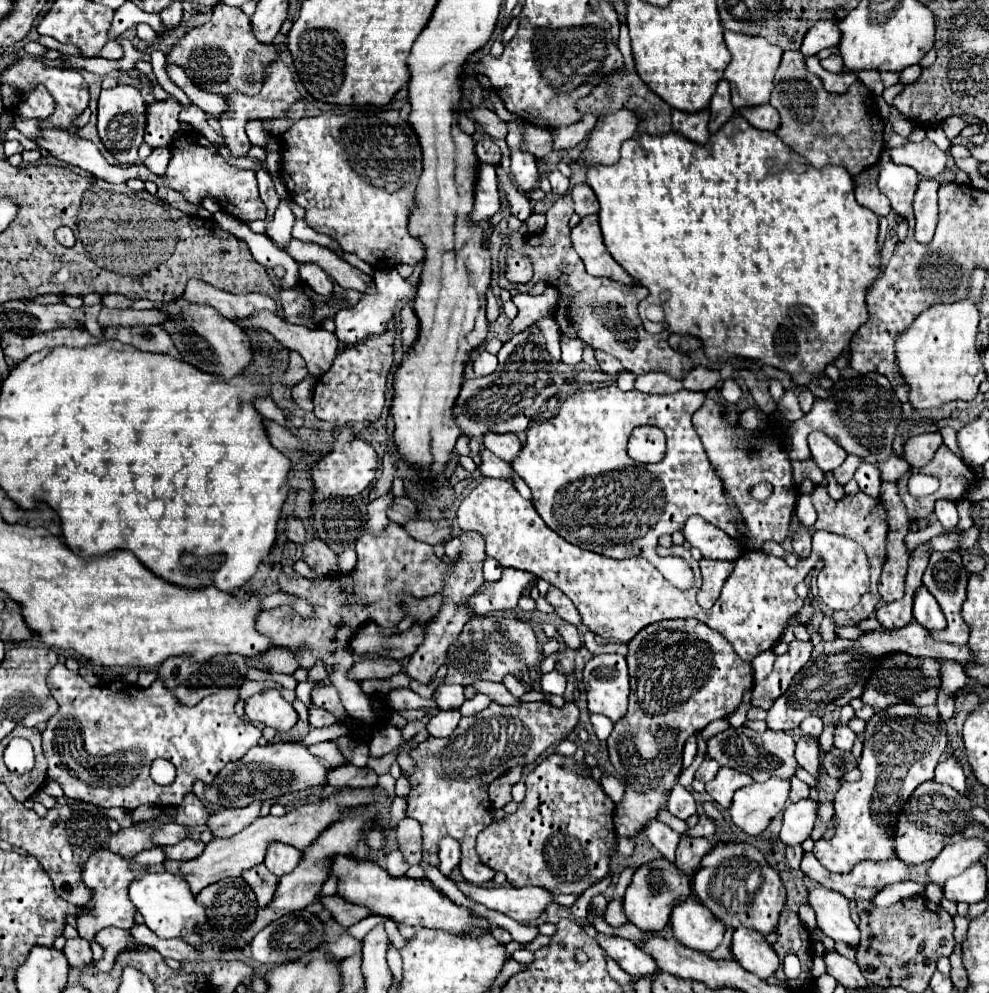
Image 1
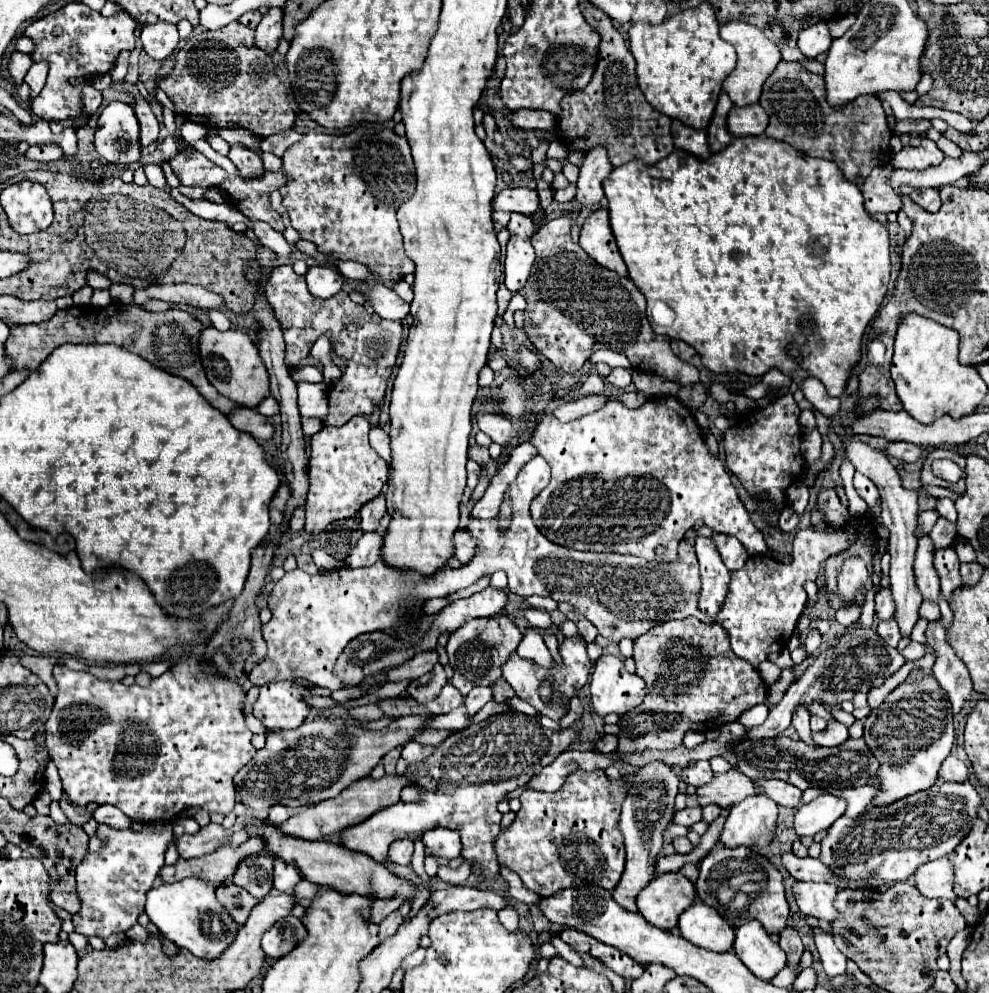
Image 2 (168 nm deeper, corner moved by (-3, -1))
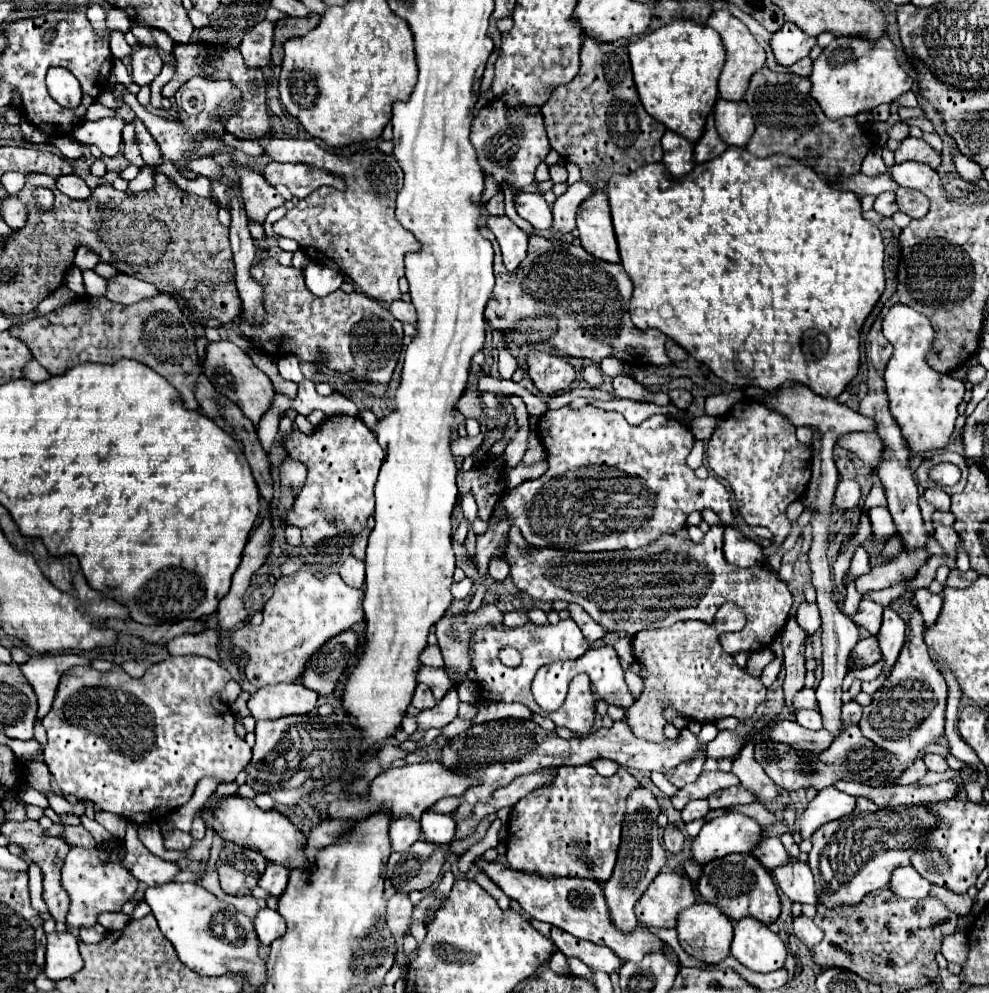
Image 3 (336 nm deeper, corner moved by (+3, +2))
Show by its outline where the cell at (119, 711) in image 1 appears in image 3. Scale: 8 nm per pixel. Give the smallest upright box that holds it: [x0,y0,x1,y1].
[42,655,252,825]

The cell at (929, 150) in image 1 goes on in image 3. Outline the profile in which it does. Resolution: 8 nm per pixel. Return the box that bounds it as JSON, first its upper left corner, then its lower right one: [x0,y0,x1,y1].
[894,137,940,169]

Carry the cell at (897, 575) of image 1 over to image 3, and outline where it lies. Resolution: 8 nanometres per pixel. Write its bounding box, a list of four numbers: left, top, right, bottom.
[854,597,884,635]

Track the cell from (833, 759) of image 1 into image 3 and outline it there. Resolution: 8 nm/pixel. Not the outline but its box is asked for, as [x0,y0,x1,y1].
[756,725,902,791]

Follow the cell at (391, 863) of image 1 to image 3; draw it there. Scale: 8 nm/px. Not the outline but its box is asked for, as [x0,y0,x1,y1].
[390,819,420,851]

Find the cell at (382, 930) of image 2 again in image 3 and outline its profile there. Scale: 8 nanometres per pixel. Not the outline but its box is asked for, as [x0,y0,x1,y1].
[386,895,414,963]

